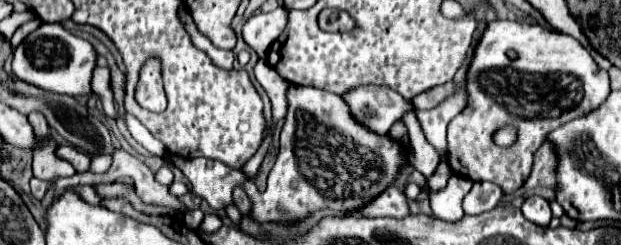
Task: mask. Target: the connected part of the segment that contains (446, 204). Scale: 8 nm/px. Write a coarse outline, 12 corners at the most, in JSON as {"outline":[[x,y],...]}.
{"outline":[[453,174],[445,188],[424,185],[438,219],[458,221],[474,181]]}

